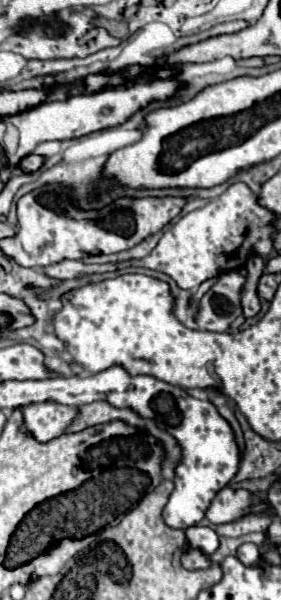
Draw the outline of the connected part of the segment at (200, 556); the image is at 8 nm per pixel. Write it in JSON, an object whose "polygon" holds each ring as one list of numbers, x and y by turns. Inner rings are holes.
{"polygon":[[189,549,189,551,183,555,181,563,183,563,183,567,187,567,187,569,207,569,207,567,211,565,209,557,207,557,203,551,199,551,199,549]]}

